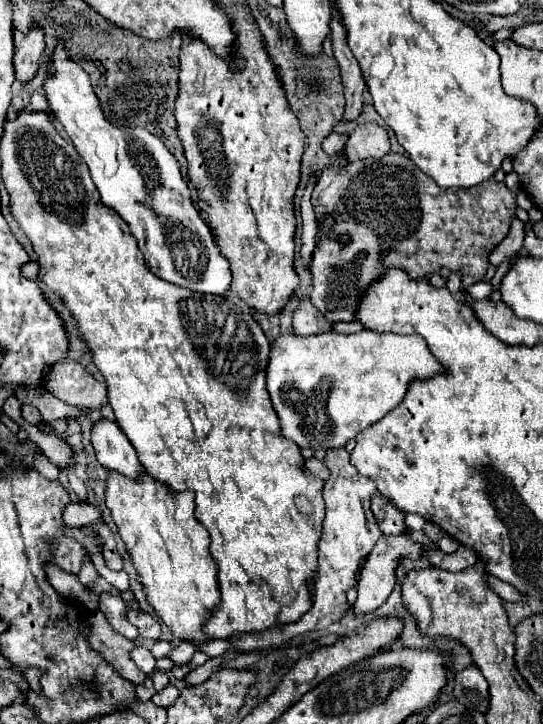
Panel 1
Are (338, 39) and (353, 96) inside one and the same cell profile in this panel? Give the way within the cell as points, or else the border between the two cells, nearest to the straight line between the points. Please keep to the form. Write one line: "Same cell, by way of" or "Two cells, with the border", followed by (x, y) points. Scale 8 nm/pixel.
Same cell, by way of (343, 60), (358, 94)

